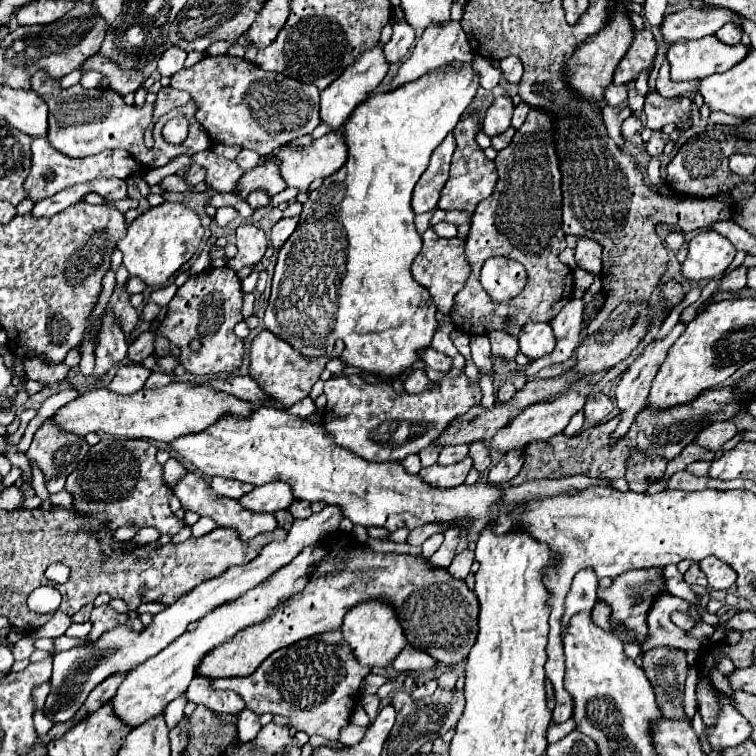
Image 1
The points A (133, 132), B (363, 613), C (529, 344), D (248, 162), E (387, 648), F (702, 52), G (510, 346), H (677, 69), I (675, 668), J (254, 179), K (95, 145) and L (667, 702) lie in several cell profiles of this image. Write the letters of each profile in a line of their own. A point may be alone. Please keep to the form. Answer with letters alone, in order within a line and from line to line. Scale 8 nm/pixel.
A K
B E
C
D
F H
G
I L
J

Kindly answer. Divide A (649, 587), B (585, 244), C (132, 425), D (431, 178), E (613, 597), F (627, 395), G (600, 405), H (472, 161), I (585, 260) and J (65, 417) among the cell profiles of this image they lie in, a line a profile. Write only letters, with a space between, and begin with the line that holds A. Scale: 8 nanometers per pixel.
A E
B I
C J
D
F
G
H

